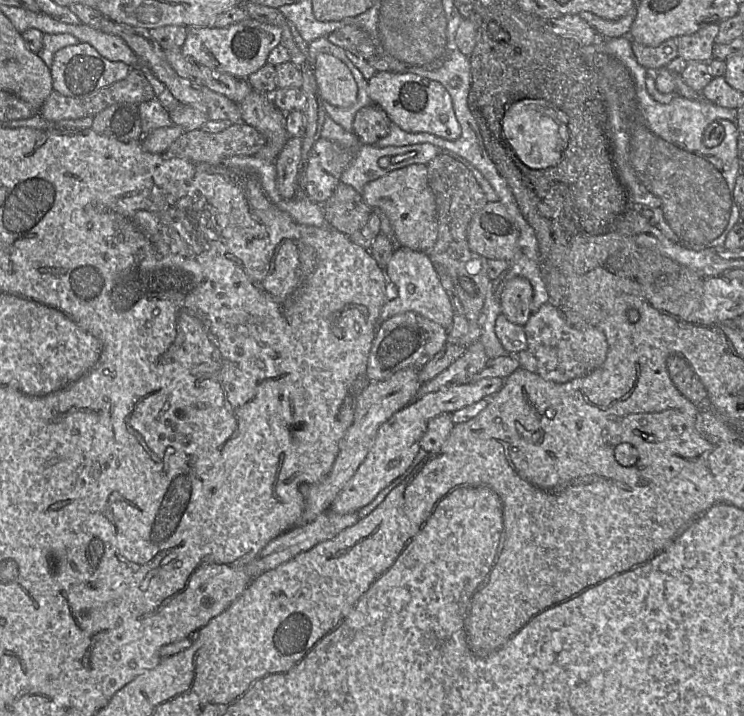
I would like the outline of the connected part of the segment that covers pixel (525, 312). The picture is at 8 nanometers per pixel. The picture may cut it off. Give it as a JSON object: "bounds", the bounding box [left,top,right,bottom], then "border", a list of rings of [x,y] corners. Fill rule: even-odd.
{"bounds":[501,277,533,326],"border":[[[514,277],[509,280],[501,293],[501,314],[508,321],[524,326],[531,315],[533,289],[524,277]]]}

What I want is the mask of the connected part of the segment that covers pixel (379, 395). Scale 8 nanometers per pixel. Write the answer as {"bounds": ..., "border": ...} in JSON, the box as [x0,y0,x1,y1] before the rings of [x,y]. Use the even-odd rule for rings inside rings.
{"bounds":[296,368,422,526],"border":[[[406,368],[397,371],[385,380],[371,382],[358,396],[353,423],[340,441],[339,451],[330,472],[320,482],[302,484],[299,487],[304,497],[304,510],[296,526],[312,522],[330,508],[337,495],[367,457],[380,427],[396,412],[413,401],[422,385],[419,380],[419,369]]]}

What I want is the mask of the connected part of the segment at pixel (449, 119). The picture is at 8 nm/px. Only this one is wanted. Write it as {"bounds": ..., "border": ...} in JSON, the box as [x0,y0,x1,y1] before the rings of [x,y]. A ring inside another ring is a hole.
{"bounds":[368,72,461,141],"border":[[[377,72],[368,82],[368,94],[372,102],[379,105],[390,120],[406,132],[430,133],[449,141],[457,140],[461,135],[461,127],[454,112],[451,96],[439,82],[411,73]]]}

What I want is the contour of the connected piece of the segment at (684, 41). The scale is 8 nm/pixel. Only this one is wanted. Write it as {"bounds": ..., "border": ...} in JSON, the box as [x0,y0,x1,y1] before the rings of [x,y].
{"bounds":[676,24,719,62],"border":[[[709,24],[695,33],[682,35],[676,39],[678,56],[686,62],[709,62],[713,59],[715,38],[719,31],[719,24]]]}

